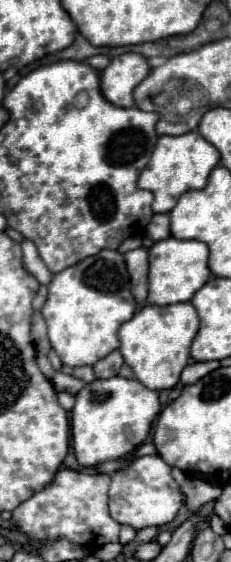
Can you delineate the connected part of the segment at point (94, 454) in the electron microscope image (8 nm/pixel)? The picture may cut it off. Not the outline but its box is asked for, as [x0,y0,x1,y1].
[71,376,161,468]

